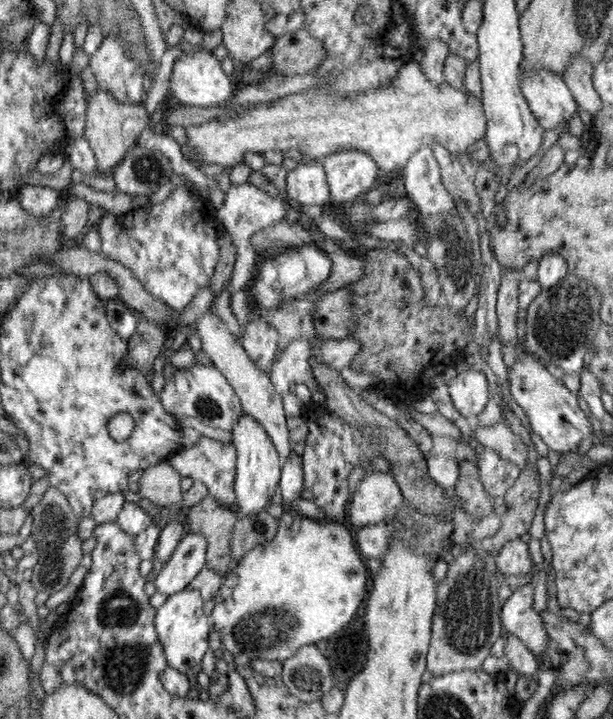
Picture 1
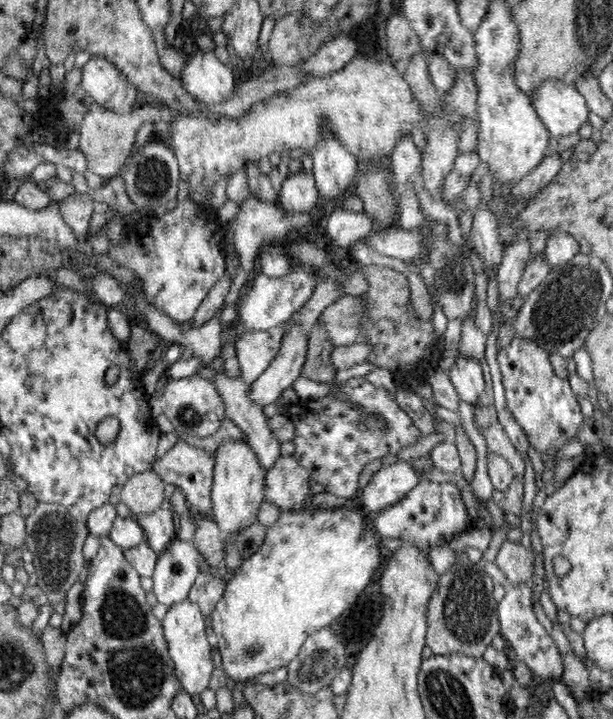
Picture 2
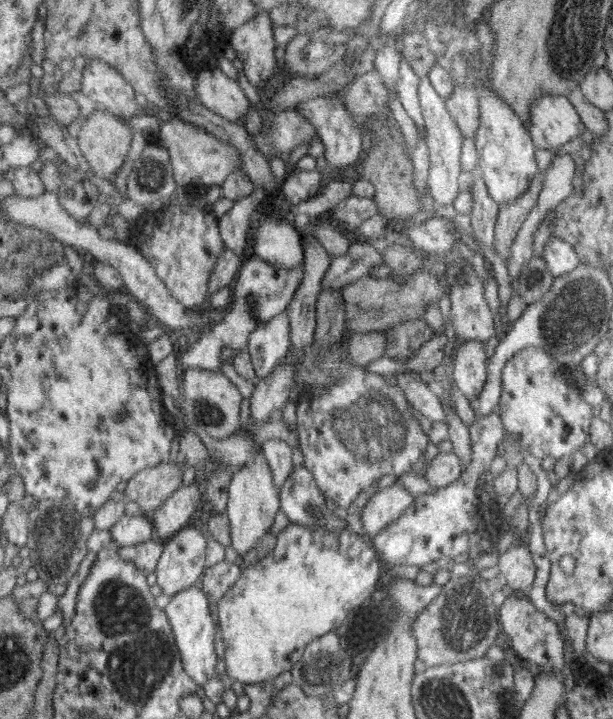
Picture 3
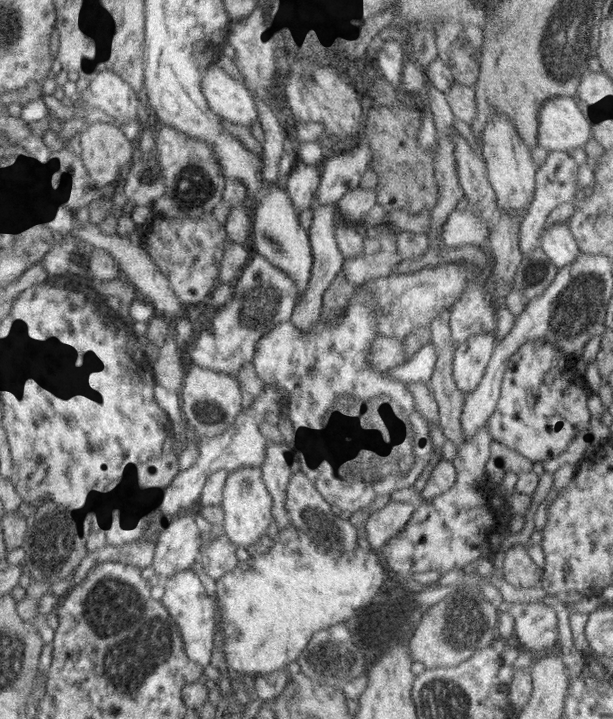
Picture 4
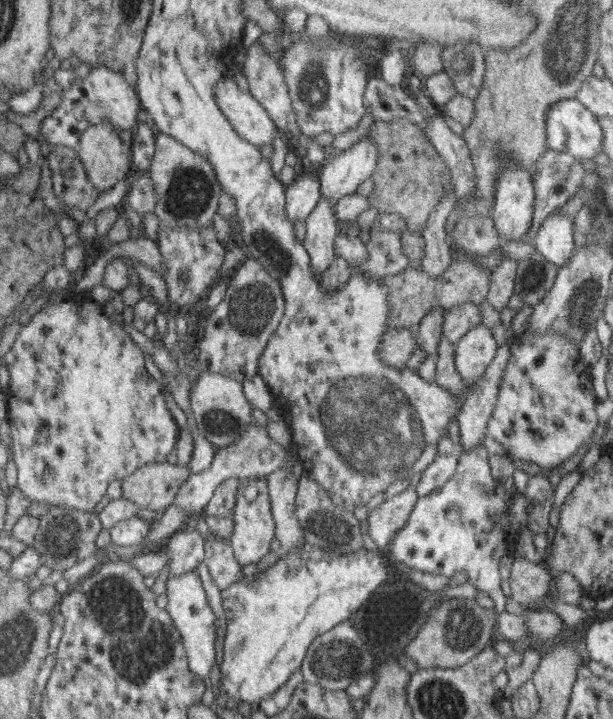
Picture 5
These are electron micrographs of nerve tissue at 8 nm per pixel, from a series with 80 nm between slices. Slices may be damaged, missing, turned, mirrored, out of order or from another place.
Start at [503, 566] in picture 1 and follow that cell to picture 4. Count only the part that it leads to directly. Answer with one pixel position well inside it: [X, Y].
[520, 571]

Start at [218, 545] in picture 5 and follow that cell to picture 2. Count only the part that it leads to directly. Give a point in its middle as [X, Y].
[209, 588]

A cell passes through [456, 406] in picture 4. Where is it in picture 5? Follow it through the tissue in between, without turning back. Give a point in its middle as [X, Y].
[447, 376]

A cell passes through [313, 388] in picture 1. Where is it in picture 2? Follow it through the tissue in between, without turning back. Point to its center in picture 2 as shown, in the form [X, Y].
[285, 369]

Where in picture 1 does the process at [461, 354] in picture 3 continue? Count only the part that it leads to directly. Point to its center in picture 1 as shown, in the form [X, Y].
[470, 393]

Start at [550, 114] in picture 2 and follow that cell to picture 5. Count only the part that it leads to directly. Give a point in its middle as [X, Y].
[571, 129]

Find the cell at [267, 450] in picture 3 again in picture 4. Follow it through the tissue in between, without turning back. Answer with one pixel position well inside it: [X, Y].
[277, 470]

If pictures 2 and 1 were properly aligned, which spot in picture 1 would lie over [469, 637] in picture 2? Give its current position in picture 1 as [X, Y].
[471, 649]

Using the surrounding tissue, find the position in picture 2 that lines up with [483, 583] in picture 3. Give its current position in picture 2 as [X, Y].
[484, 579]

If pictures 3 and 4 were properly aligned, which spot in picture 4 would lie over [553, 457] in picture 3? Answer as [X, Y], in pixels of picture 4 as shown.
[547, 453]

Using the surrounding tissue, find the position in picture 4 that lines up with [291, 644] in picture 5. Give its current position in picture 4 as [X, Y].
[293, 633]

